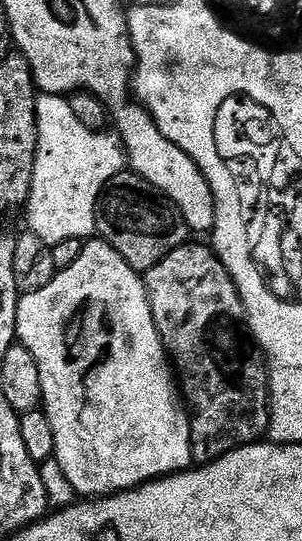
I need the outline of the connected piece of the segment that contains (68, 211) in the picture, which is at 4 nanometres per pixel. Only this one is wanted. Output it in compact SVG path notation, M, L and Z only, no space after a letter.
M38 95L36 105L36 117L38 118L38 148L36 149L36 161L32 173L32 185L30 197L26 201L24 214L28 222L28 230L40 241L51 245L69 239L89 240L95 234L94 230L94 204L102 193L102 188L112 177L121 175L127 166L128 160L121 146L102 147L102 131L93 131L80 121L76 121L76 113L72 113L72 105L69 98L61 95Z

